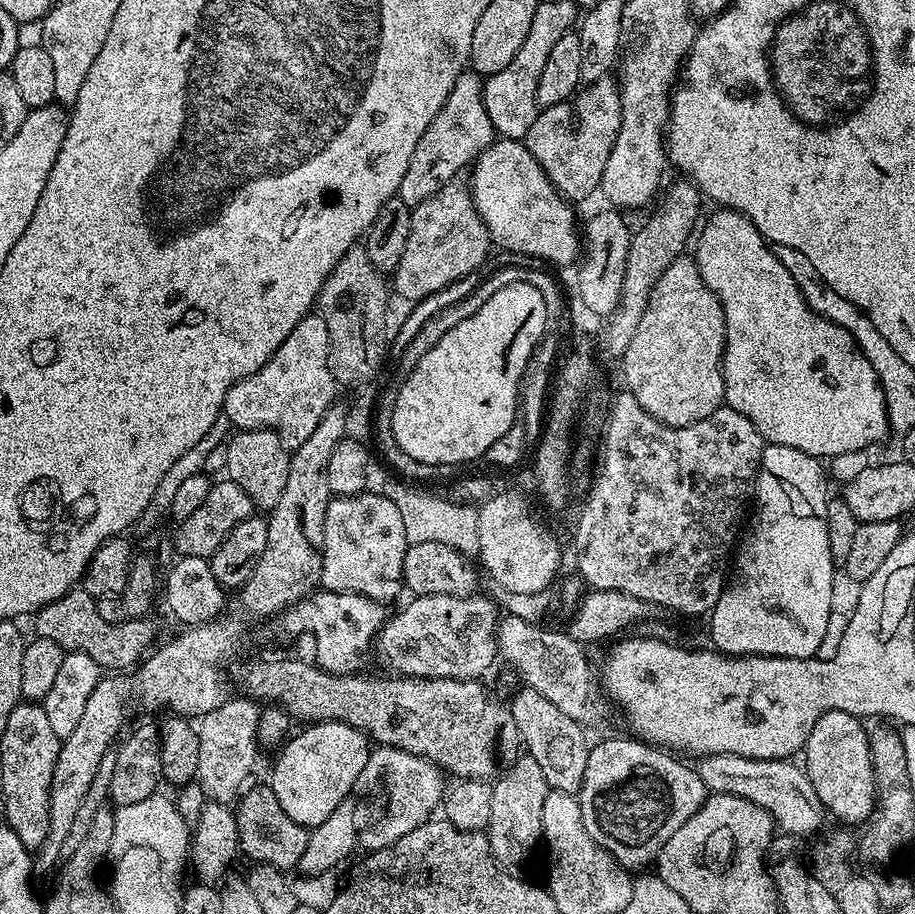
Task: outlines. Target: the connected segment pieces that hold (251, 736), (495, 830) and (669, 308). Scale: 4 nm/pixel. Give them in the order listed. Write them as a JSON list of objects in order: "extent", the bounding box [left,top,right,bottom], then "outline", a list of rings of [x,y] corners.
[{"extent":[196,698,262,805],"outline":[[[247,698],[239,699],[228,699],[225,704],[218,706],[218,710],[210,710],[210,714],[201,716],[198,720],[196,780],[208,800],[216,800],[226,805],[231,805],[249,783],[247,782],[248,775],[256,764],[256,750],[258,751],[256,727],[262,709],[261,705]]]},{"extent":[486,754,550,870],"outline":[[[527,754],[521,755],[520,758],[517,764],[509,766],[508,773],[504,777],[501,775],[492,784],[490,822],[486,829],[492,857],[501,868],[509,870],[520,870],[520,867],[527,862],[528,855],[536,847],[541,847],[544,835],[542,806],[550,791],[538,762],[534,762],[534,758]]]},{"extent":[622,254,724,428],"outline":[[[685,254],[677,258],[652,287],[646,302],[646,314],[642,314],[642,322],[638,322],[638,330],[634,330],[634,338],[630,338],[630,346],[626,346],[626,354],[622,358],[623,387],[634,394],[634,398],[638,398],[638,406],[642,406],[642,410],[658,422],[671,428],[690,426],[702,422],[702,418],[714,414],[714,410],[724,404],[723,362],[724,311],[706,282],[702,282],[695,259]]]}]

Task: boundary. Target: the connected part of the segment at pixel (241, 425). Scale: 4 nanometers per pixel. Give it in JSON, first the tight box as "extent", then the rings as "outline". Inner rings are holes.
{"extent":[223,314,338,450],"outline":[[[309,314],[290,330],[286,342],[274,350],[274,354],[254,374],[250,374],[245,380],[239,380],[230,390],[224,399],[223,419],[229,420],[236,430],[254,430],[255,428],[268,428],[284,444],[285,448],[291,450],[302,446],[310,434],[314,434],[314,426],[322,422],[326,410],[333,407],[338,385],[332,377],[332,371],[328,365],[328,331],[326,322],[319,314]]]}

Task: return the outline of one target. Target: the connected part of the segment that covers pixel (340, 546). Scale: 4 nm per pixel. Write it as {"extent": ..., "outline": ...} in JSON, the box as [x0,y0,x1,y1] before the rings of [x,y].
{"extent":[319,491,409,602],"outline":[[[372,491],[329,499],[319,587],[325,592],[353,592],[371,600],[389,602],[404,588],[402,562],[409,542],[398,507],[379,491]]]}

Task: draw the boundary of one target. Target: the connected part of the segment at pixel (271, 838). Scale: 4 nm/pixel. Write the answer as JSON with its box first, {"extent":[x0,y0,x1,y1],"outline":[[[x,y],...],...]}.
{"extent":[234,783,309,870],"outline":[[[267,783],[251,788],[239,797],[234,808],[240,839],[239,851],[243,855],[245,852],[250,858],[249,861],[257,864],[269,864],[281,870],[295,869],[306,850],[309,829],[294,822],[290,814],[282,810],[278,798],[274,798],[274,790]]]}

